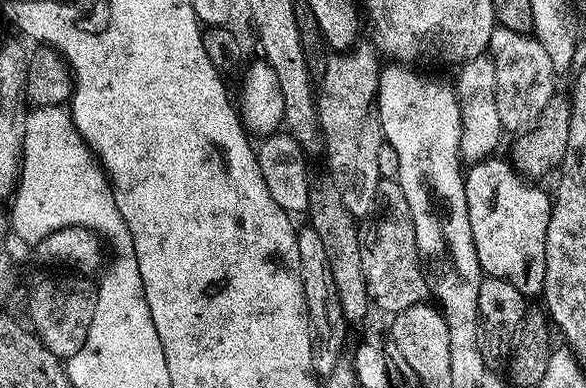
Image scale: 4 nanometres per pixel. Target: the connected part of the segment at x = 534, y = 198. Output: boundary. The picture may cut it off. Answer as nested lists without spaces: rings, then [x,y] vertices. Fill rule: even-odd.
[[[499,156],[475,162],[465,171],[466,199],[468,200],[468,220],[472,224],[472,240],[476,248],[478,264],[483,275],[508,280],[521,294],[541,295],[546,271],[546,237],[550,219],[552,198],[533,181],[527,180],[509,161]]]

